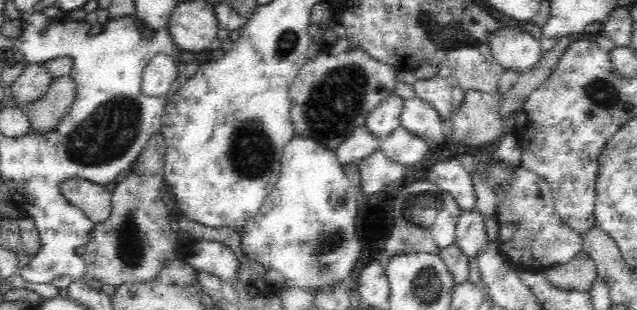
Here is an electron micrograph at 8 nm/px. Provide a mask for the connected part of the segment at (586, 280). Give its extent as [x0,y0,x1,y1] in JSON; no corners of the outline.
[544,252,598,292]

